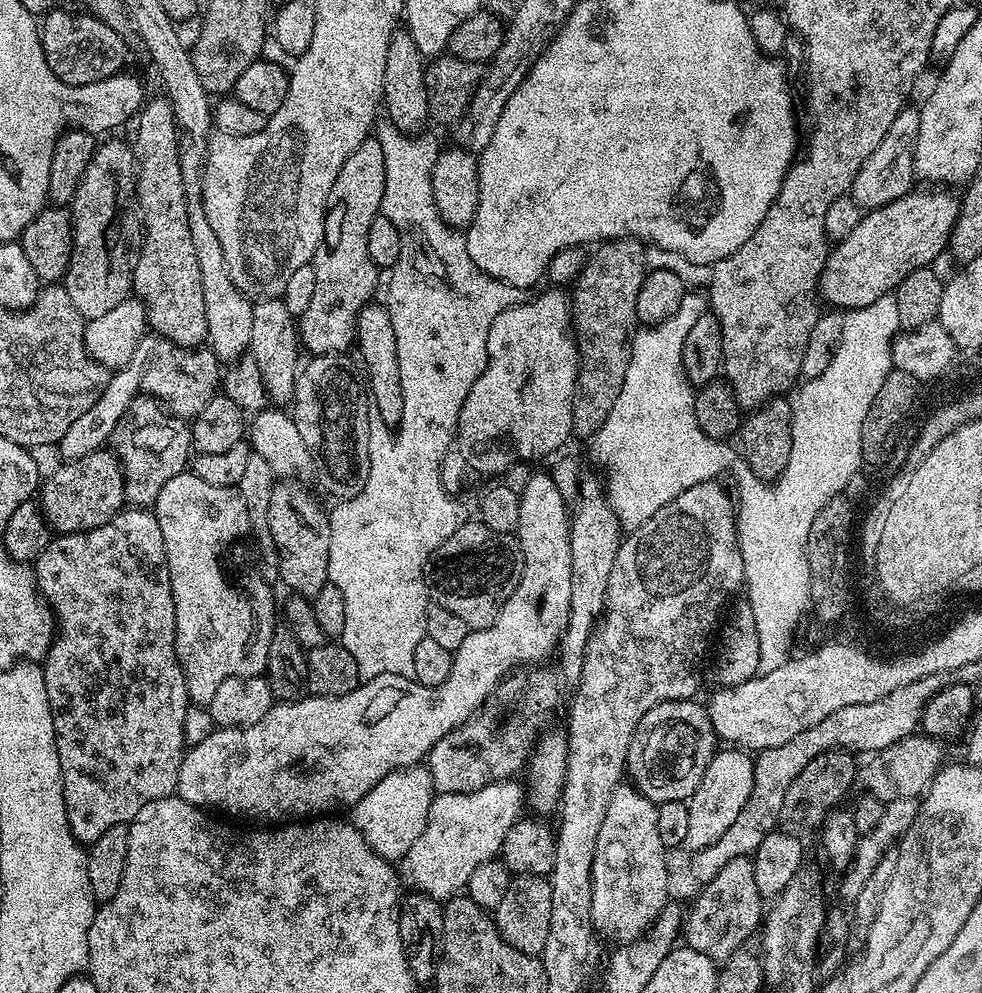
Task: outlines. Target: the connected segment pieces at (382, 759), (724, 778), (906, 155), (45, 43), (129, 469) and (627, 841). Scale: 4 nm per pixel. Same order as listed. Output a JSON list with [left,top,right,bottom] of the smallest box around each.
[[176,472,570,826],[683,751,754,853],[850,106,919,210],[39,11,125,84],[110,394,194,508],[590,782,670,945]]

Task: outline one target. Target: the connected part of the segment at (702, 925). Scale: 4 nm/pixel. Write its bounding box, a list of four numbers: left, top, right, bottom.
[682,856,766,962]

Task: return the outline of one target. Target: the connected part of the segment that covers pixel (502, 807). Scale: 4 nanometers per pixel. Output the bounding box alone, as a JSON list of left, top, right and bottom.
[398,779,526,902]

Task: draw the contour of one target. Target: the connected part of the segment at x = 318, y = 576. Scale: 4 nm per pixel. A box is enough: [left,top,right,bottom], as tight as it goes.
[270,478,330,597]

